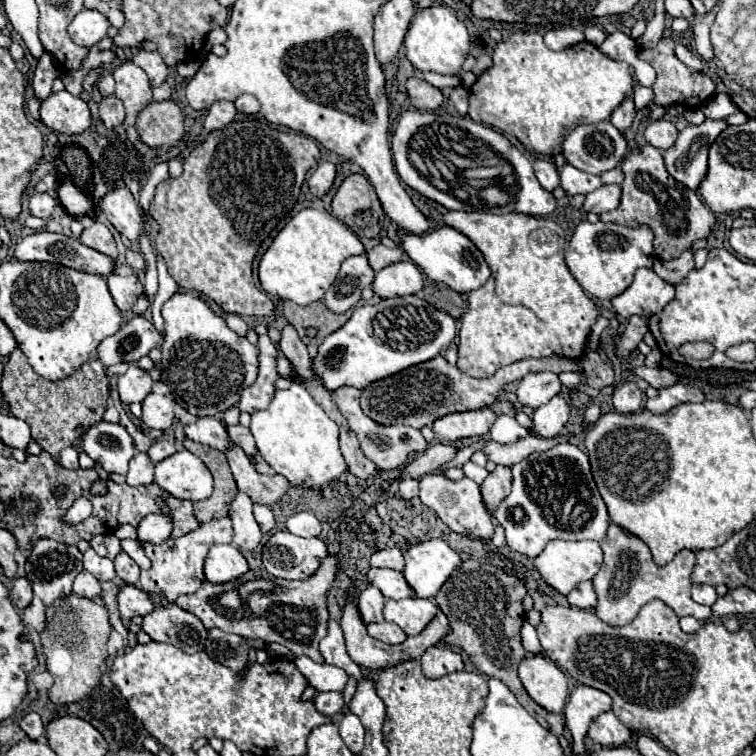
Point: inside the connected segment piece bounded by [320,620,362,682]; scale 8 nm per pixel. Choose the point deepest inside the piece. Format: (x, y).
(333, 649)

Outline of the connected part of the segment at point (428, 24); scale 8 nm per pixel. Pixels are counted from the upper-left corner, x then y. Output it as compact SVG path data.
M438 4L438 6L430 6L430 8L416 12L416 16L410 22L404 46L406 46L406 56L414 68L448 74L448 76L458 76L462 80L462 86L466 86L466 88L470 88L474 84L474 80L476 80L474 72L462 70L462 64L468 56L470 36L468 36L464 22L460 22L448 6Z

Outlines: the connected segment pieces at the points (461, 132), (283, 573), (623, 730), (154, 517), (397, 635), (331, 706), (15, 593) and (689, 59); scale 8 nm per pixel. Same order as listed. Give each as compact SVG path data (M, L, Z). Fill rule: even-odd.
M408 110L398 120L398 126L392 134L390 150L400 178L410 188L418 190L422 196L442 204L448 210L492 212L492 214L522 212L530 216L546 216L556 208L556 198L538 184L532 170L532 162L504 134L494 132L484 124L476 124L468 116L448 116L448 114ZM466 170L472 170L474 178L468 178Z
M286 530L276 532L264 544L262 564L276 578L304 580L318 570L324 556L328 556L328 552L320 538L302 538Z
M604 712L592 720L588 736L600 746L616 748L616 746L624 746L632 734L612 712Z
M168 512L162 514L148 514L142 518L142 522L136 526L136 542L144 546L146 542L150 544L160 544L164 542L172 532L172 522Z
M372 622L366 626L366 630L372 638L386 642L386 644L400 644L406 640L406 634L402 632L402 628L396 624L390 624L390 622L380 622L380 624Z
M318 692L312 698L316 710L324 716L336 716L342 710L342 694L340 692Z
M16 578L14 580L14 588L10 592L12 602L16 604L16 608L26 608L32 602L32 590L30 590L30 582L26 578Z
M678 44L678 46L676 46L676 56L678 56L688 68L692 68L692 70L696 70L696 72L702 72L702 60L700 60L696 54L692 54L686 46Z

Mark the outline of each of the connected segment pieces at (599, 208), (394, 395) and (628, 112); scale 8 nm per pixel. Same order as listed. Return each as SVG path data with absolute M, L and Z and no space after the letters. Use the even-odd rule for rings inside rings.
M604 184L602 188L586 194L586 202L584 202L584 210L586 212L608 212L614 210L620 204L620 186L616 184Z
M436 356L428 362L410 366L394 376L372 382L370 386L366 386L362 390L360 406L368 418L372 418L374 422L378 422L382 426L406 424L412 428L422 428L422 426L432 426L434 420L446 416L446 414L452 414L452 412L468 412L468 410L492 406L498 400L498 392L502 390L504 384L524 378L528 372L542 372L542 370L550 370L556 374L568 372L568 370L580 370L580 362L568 360L568 358L558 358L558 356L540 358L540 360L528 358L528 360L520 360L510 366L500 368L490 378L478 380L478 378L466 376L456 366L450 366L444 360L444 356Z
M626 98L626 100L612 112L610 122L612 122L618 130L622 130L622 134L626 134L628 128L632 126L632 120L634 120L634 102L632 102L632 98Z

